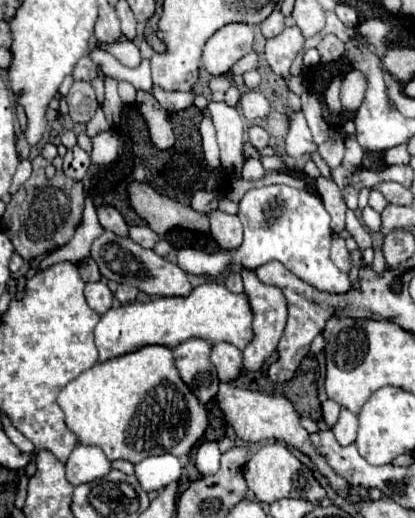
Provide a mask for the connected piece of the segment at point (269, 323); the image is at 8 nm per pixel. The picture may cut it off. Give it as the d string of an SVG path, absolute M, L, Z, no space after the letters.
M242 269L242 279L244 279L244 293L248 295L254 311L254 341L244 349L244 369L258 371L264 359L268 359L270 353L276 349L280 335L284 333L286 317L288 317L288 301L284 299L280 287L260 283L260 279L256 279L256 273L252 269Z

